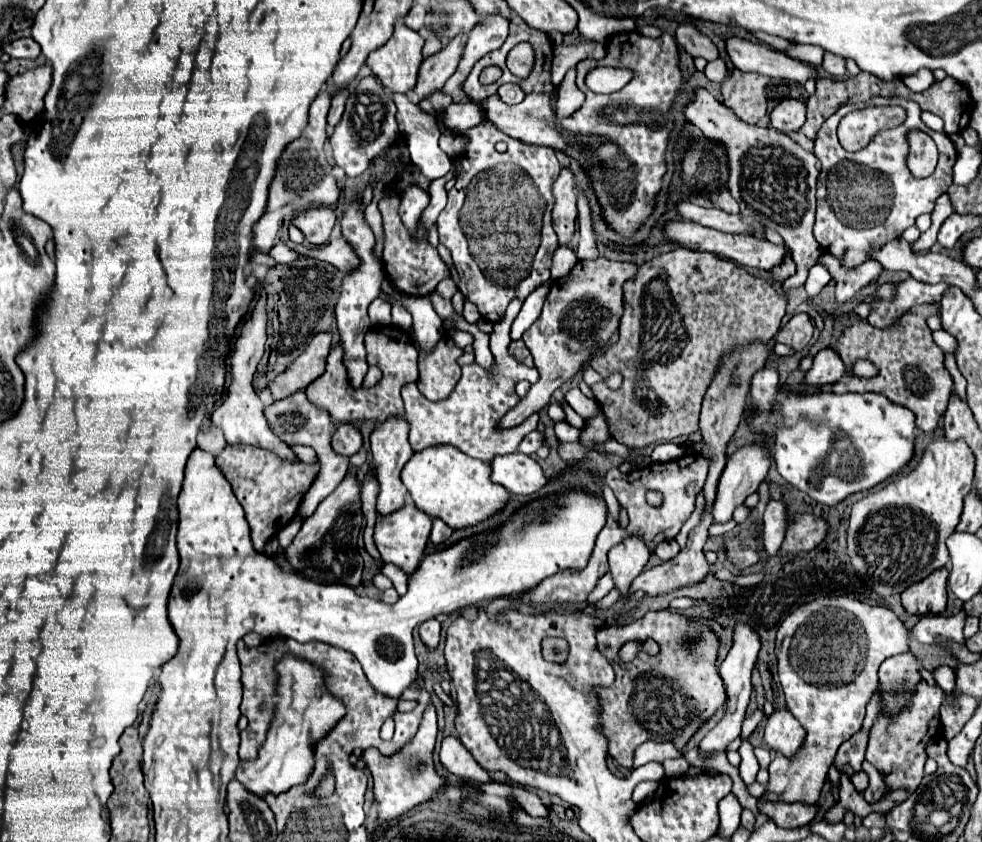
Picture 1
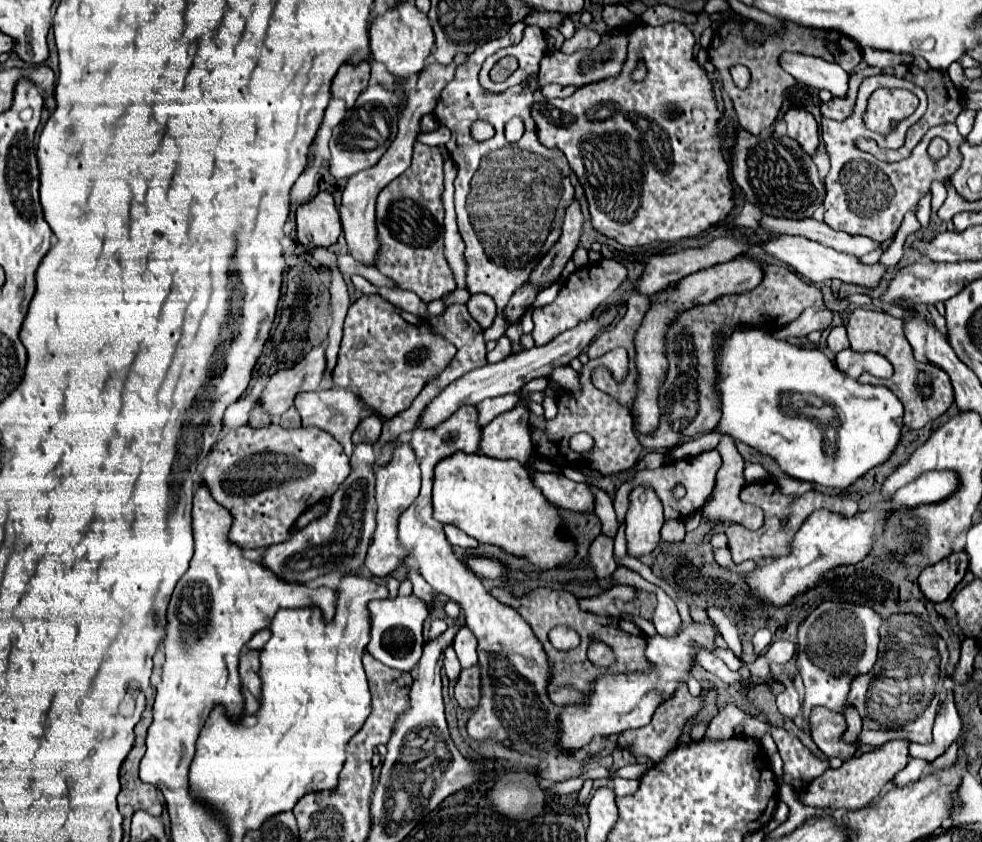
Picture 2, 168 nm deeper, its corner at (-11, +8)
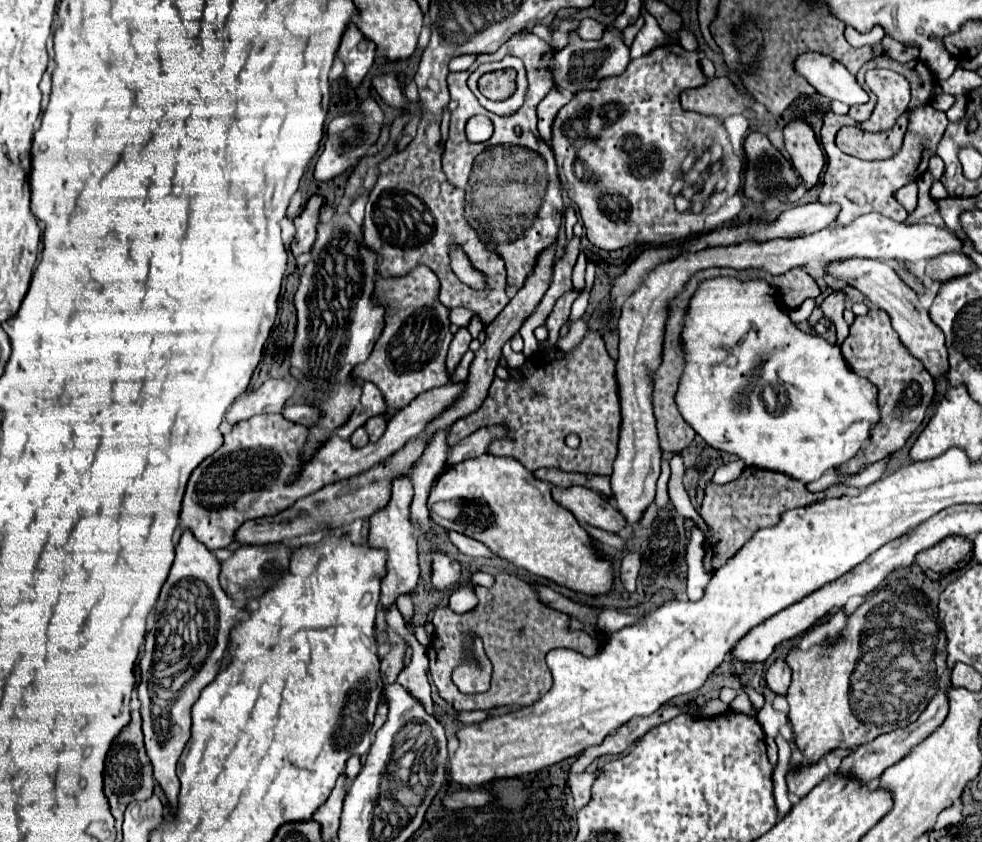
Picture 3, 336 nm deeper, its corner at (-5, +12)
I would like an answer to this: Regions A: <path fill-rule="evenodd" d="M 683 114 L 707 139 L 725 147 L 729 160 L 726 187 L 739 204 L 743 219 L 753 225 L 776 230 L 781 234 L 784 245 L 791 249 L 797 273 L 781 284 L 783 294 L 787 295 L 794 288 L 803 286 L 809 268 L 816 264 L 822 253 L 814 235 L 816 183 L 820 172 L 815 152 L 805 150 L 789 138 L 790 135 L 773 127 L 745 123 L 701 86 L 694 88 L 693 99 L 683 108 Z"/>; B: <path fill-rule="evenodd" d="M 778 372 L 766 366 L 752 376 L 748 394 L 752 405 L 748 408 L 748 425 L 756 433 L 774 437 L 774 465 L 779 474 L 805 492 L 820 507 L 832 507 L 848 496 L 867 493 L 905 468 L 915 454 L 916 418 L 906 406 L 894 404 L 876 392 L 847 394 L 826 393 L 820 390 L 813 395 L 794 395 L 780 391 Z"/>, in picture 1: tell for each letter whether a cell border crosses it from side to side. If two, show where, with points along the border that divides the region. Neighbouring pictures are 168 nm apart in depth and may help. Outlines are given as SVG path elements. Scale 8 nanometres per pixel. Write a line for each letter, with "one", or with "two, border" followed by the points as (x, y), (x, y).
A: one
B: one

